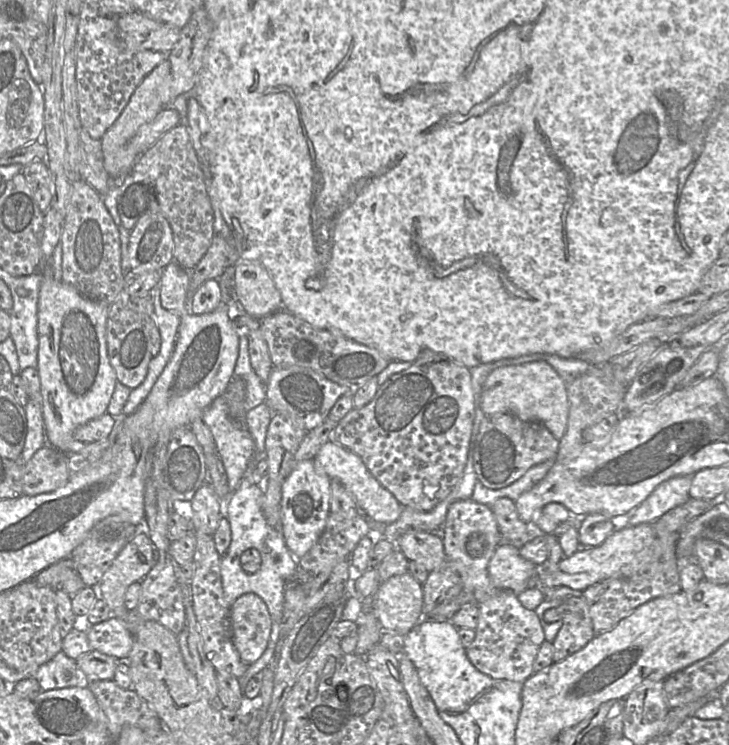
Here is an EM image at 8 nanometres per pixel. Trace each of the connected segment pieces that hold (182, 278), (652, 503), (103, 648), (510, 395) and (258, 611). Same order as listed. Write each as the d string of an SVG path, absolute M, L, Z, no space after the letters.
M175 261L165 266L157 285L161 305L169 311L186 311L190 271L180 267Z
M692 475L671 478L661 483L633 511L628 514L631 526L653 523L671 509L684 504L690 498Z
M110 618L90 625L86 629L86 634L93 650L118 660L127 660L134 643L133 633L126 622L119 618Z
M543 361L503 366L493 370L483 385L480 405L485 415L512 414L523 421L542 424L558 440L567 429L567 383L552 366Z
M243 594L230 605L232 638L240 659L246 665L265 652L272 630L272 619L265 602L256 594Z

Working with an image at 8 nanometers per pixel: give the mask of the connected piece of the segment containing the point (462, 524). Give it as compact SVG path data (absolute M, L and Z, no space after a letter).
M472 499L454 502L448 509L441 528L446 563L450 563L461 577L464 591L471 593L479 610L475 638L466 647L466 654L477 670L494 679L524 682L534 672L534 660L545 634L534 610L527 609L509 590L493 585L488 566L500 544L498 524L491 506Z

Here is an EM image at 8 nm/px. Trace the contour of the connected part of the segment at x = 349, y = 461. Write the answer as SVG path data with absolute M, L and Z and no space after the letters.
M329 441L321 446L314 457L331 480L338 480L353 497L358 509L369 519L377 523L390 524L398 520L403 507L385 487L370 473L364 462L355 453Z

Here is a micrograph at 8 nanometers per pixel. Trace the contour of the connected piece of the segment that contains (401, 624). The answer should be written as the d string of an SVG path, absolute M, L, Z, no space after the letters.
M411 574L382 582L374 595L374 613L383 631L405 635L423 618L423 584Z

